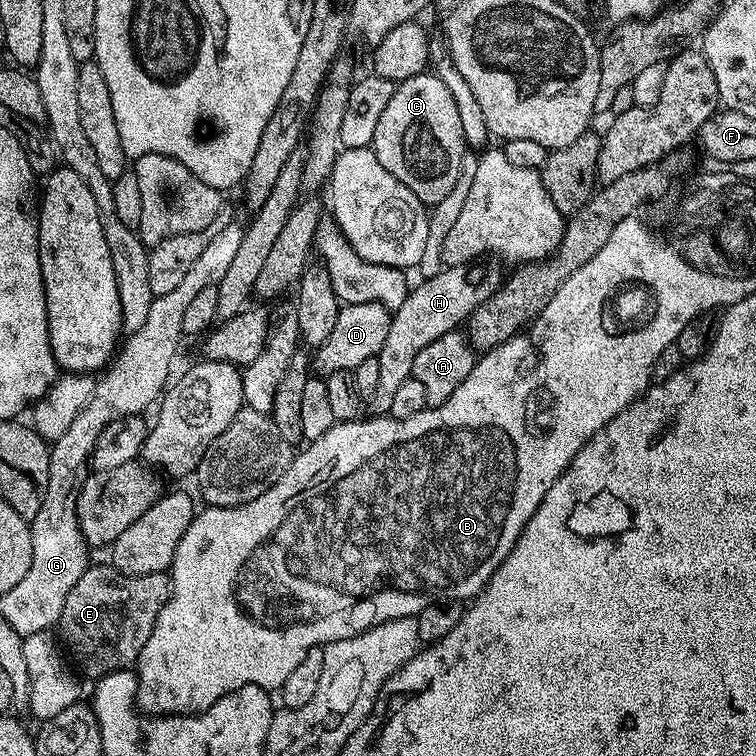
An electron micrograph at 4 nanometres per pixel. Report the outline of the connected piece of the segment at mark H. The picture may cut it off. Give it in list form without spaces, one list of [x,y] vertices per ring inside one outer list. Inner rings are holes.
[[[479,263],[450,264],[441,267],[441,272],[428,276],[420,285],[409,291],[406,302],[392,312],[390,330],[386,330],[386,342],[382,342],[382,350],[378,358],[378,386],[374,394],[366,402],[366,408],[372,416],[383,416],[388,413],[392,400],[402,387],[402,382],[412,379],[414,358],[430,342],[442,338],[442,334],[457,331],[467,321],[470,314],[500,289],[502,275],[499,263],[488,264],[479,268]],[[497,264],[497,265],[496,265]]]

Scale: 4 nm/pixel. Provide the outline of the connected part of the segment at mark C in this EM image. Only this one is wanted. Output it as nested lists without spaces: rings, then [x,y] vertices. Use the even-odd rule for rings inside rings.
[[[431,71],[414,74],[414,78],[399,81],[392,88],[390,102],[374,126],[374,138],[371,142],[372,153],[418,198],[425,206],[440,204],[462,180],[460,167],[466,151],[462,121],[450,98],[450,90]]]

